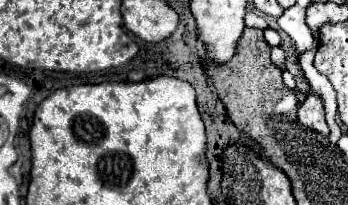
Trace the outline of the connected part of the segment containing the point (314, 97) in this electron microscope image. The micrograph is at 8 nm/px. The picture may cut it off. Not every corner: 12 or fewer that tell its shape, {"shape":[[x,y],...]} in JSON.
{"shape":[[310,90],[298,122],[328,136],[322,98]]}

